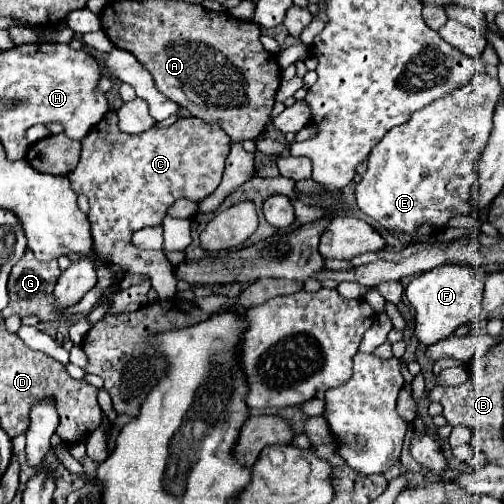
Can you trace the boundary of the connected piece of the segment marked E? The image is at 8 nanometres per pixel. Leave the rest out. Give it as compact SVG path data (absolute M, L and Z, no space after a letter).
M486 71L476 73L470 85L456 89L450 97L434 101L410 117L410 121L390 129L386 137L370 151L368 171L362 181L356 183L356 203L362 213L378 221L386 229L396 229L416 235L432 235L446 227L446 221L454 215L474 215L474 205L470 205L470 189L476 185L476 163L482 149L490 137L492 115L500 101L502 87L498 77L490 77Z

